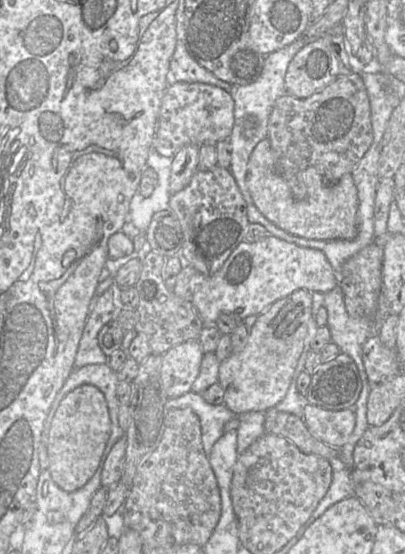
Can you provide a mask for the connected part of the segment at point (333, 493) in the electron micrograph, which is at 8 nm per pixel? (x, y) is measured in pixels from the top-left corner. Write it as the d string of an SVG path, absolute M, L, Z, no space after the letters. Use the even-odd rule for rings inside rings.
M339 457L329 459L332 468L331 485L305 525L311 525L332 505L353 496L351 469Z

